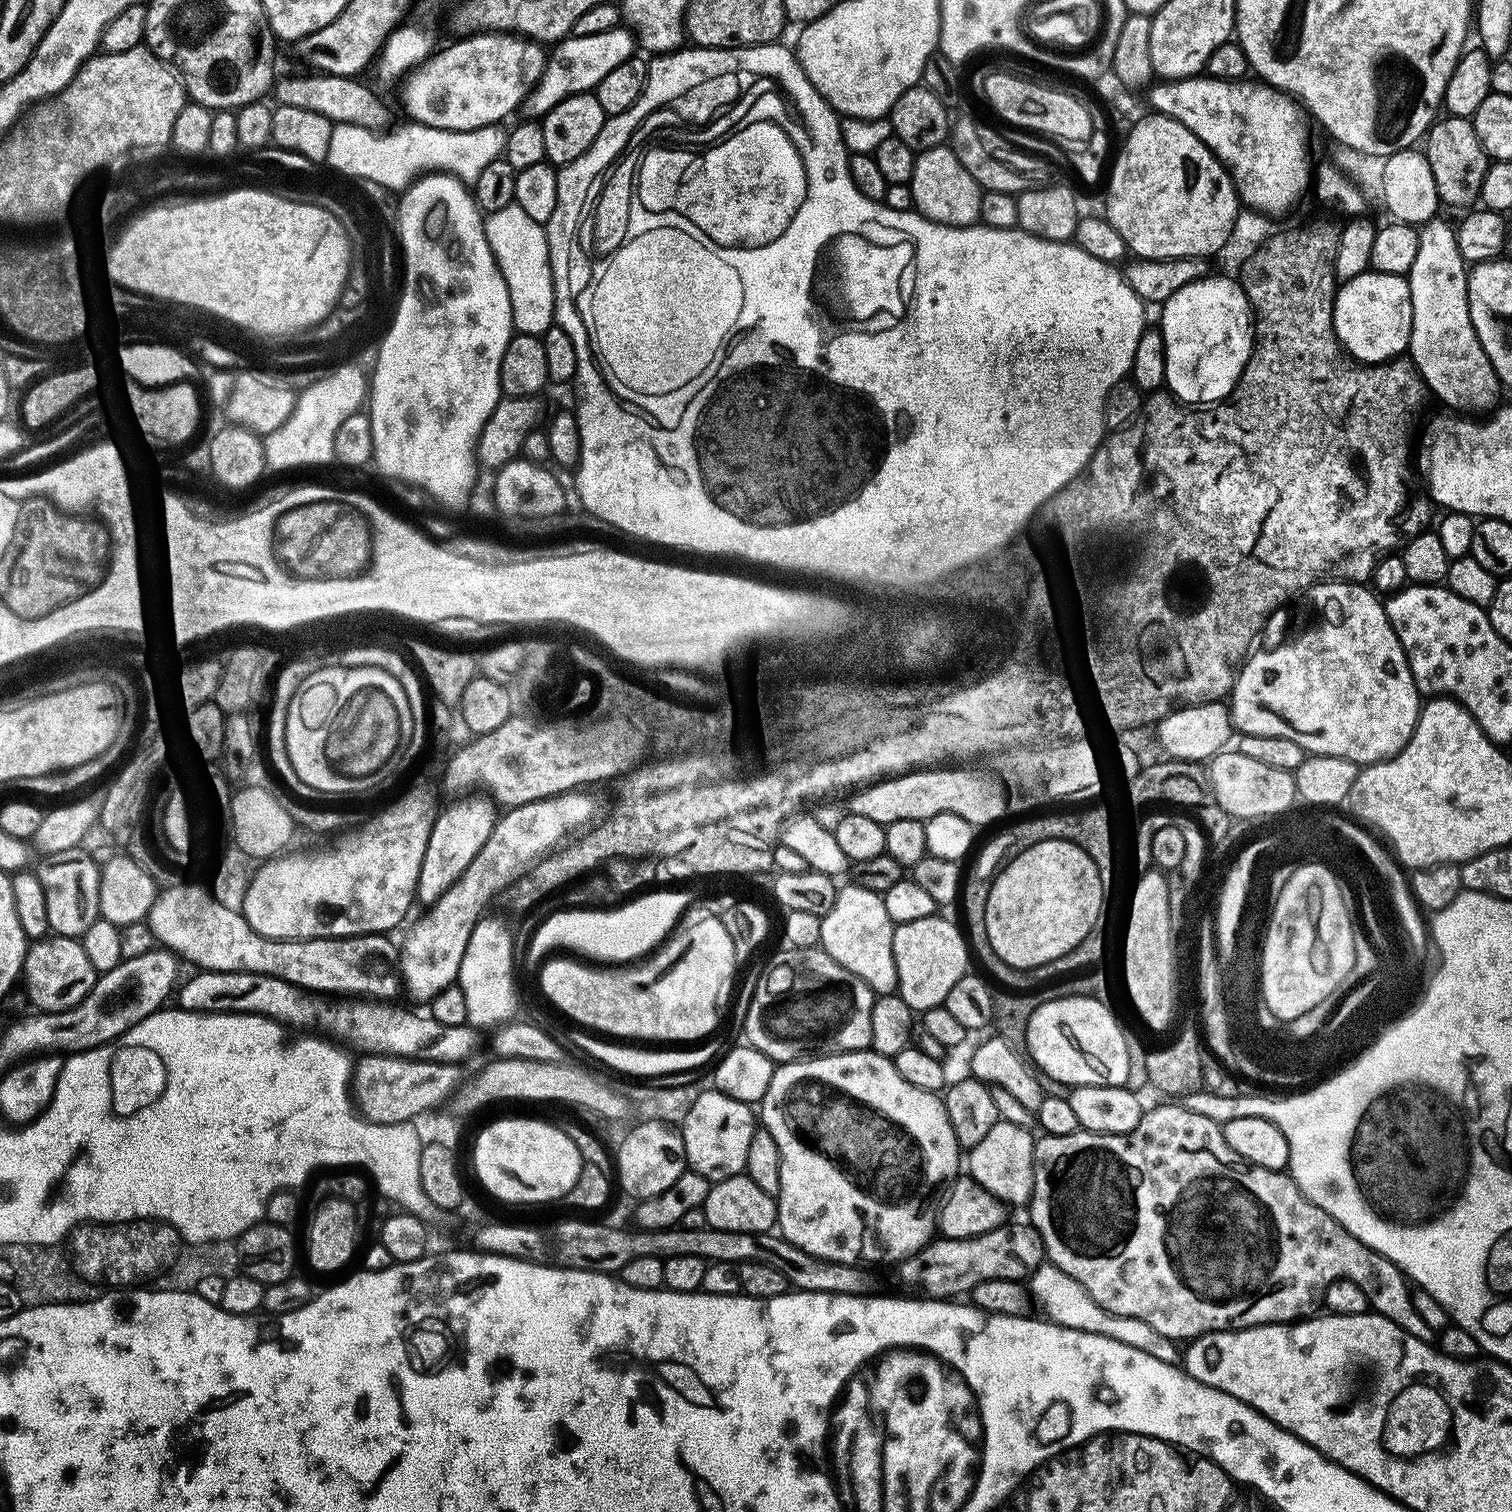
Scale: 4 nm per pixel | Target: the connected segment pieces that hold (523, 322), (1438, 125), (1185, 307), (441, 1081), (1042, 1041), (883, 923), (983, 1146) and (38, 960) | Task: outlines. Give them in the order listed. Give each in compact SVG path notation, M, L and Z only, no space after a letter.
M515 203L505 207L508 212L498 210L487 213L486 218L492 224L484 220L484 233L486 238L492 236L488 245L508 287L513 329L525 336L543 337L544 331L553 327L557 305L552 263L548 257L548 234L538 222L527 218L516 220L518 209Z
M1451 114L1445 115L1444 117L1437 119L1436 123L1432 125L1431 128L1428 129L1428 135L1426 139L1423 141L1422 144L1422 151L1426 159L1430 162L1430 170L1434 174L1434 186L1438 186L1438 194L1440 195L1441 201L1445 205L1447 204L1453 204L1456 208L1464 208L1467 209L1469 206L1467 204L1477 203L1480 191L1482 190L1482 182L1486 178L1486 174L1488 173L1488 166L1490 163L1490 158L1487 156L1487 154L1484 153L1484 147L1482 146L1482 142L1478 142L1478 134L1476 133L1476 127L1472 125L1471 119L1462 117L1462 116L1453 116Z
M1212 274L1178 290L1178 294L1164 301L1162 311L1158 331L1164 337L1164 383L1167 391L1184 406L1210 406L1225 401L1236 391L1236 383L1250 358L1254 343L1252 306L1243 287L1237 281L1235 284L1232 280Z
M366 1054L354 1068L354 1096L361 1113L373 1124L407 1125L423 1112L439 1109L440 1104L460 1084L460 1068L429 1060Z
M1057 996L1057 1000L1045 999L1028 1023L1024 1038L1027 1055L1032 1055L1031 1063L1050 1079L1067 1086L1093 1084L1119 1088L1127 1085L1132 1072L1132 1052L1124 1028L1107 1008L1109 1005L1094 996Z
M851 882L845 883L845 888L841 887L836 893L836 901L832 904L831 908L824 913L823 916L819 917L820 922L820 938L818 941L819 947L823 950L826 955L830 958L834 958L834 962L841 964L846 970L850 970L850 974L854 974L862 982L866 982L869 988L872 989L876 996L890 996L897 991L896 986L896 963L894 962L894 954L892 953L892 930L893 923L892 919L886 914L886 908L884 906L884 899L879 892L871 892L865 888L860 888L857 884Z
M997 1120L996 1125L974 1146L966 1156L966 1168L972 1179L977 1180L982 1187L1005 1205L1027 1205L1032 1198L1034 1186L1035 1164L1032 1163L1034 1147L1033 1133L1022 1126L1014 1126L1005 1120Z
M49 935L37 940L24 955L22 984L28 987L28 996L37 1004L40 1012L66 1012L73 1008L96 985L98 973L86 958L83 943L71 936Z

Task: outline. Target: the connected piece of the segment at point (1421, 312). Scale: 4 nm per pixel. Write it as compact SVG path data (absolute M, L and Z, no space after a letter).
M1441 218L1427 220L1419 229L1420 245L1406 279L1412 295L1412 333L1408 343L1411 363L1425 387L1437 398L1460 406L1488 403L1500 390L1494 370L1470 318L1468 274L1460 253L1458 232Z

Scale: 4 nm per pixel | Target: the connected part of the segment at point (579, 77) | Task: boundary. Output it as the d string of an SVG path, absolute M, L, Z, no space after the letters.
M621 26L614 30L606 30L606 34L594 34L593 36L574 36L569 35L567 38L559 41L555 45L556 48L550 52L547 59L543 75L525 99L522 108L529 117L543 118L548 115L550 110L554 110L554 106L558 106L558 102L562 102L566 98L576 96L580 92L592 92L598 86L598 82L602 82L602 78L606 78L606 74L610 74L610 70L614 70L614 66L618 66L622 62L626 62L634 54L632 48L632 40L634 44L634 36L627 32L627 27Z

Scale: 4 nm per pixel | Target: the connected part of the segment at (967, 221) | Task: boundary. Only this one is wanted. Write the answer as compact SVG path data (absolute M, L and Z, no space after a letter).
M941 146L919 153L912 175L914 208L935 224L947 224L949 228L966 228L980 219L980 197L982 189L974 178L970 178L966 166L958 162L951 147Z

